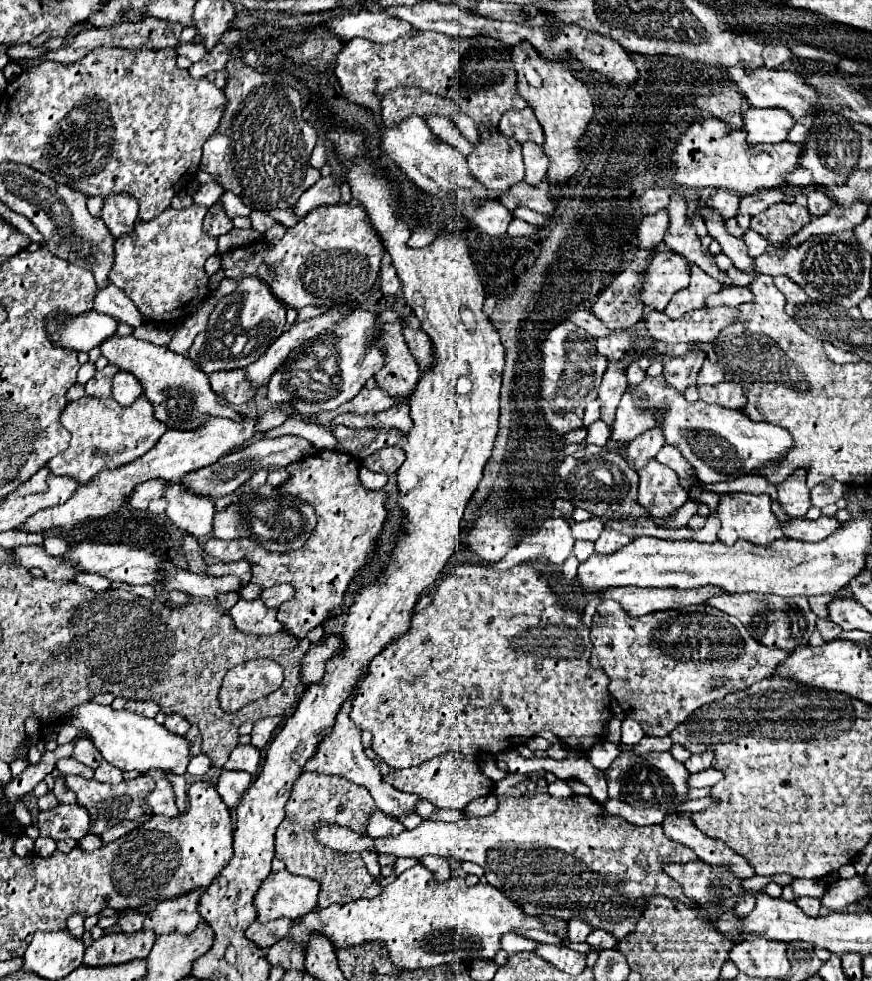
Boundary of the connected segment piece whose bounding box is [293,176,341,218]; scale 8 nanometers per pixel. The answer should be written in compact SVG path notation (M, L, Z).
M333 176L321 178L317 184L313 184L301 198L299 202L293 206L297 216L305 216L307 212L311 212L317 206L327 206L327 204L337 204L341 200L341 192L339 192L339 184L335 182Z

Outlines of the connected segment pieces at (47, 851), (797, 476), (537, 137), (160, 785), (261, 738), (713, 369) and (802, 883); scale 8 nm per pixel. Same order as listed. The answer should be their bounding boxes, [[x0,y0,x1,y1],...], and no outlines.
[[35,838,55,858],[777,468,811,518],[499,106,543,146],[147,770,177,816],[251,716,281,750],[697,360,725,384],[791,880,827,900]]

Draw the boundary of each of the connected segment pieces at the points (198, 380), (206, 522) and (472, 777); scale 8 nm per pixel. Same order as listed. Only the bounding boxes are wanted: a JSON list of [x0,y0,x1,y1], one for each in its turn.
[[101,334,243,430],[165,484,215,538],[383,752,493,810]]

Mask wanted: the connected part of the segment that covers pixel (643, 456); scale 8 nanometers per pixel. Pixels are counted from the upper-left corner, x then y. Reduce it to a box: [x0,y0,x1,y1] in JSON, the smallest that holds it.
[627,424,665,470]

